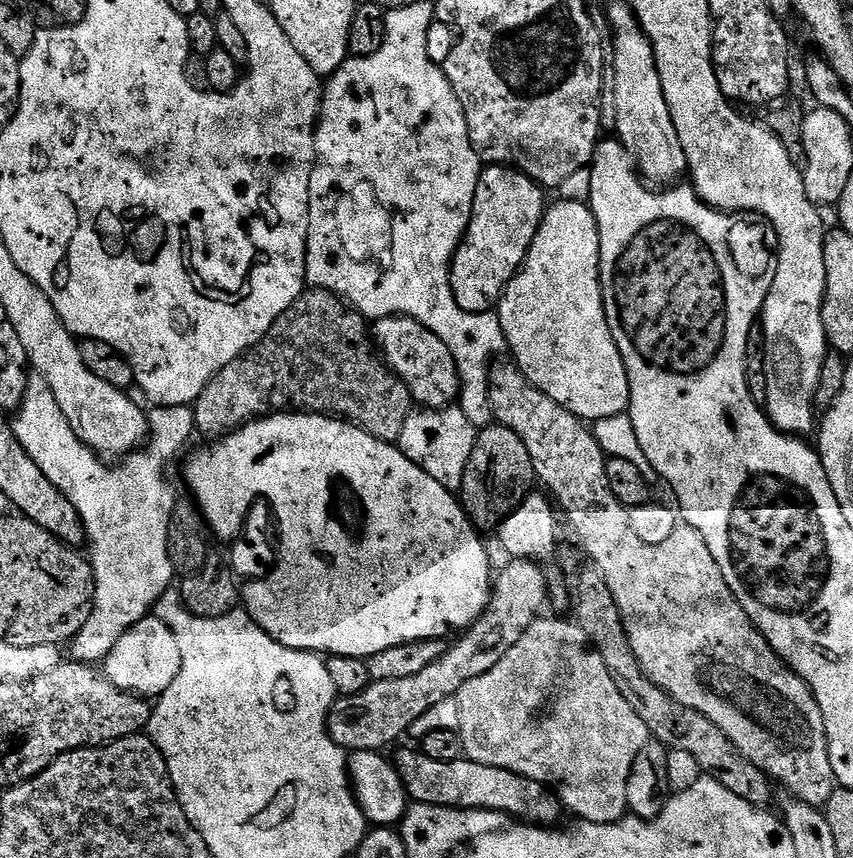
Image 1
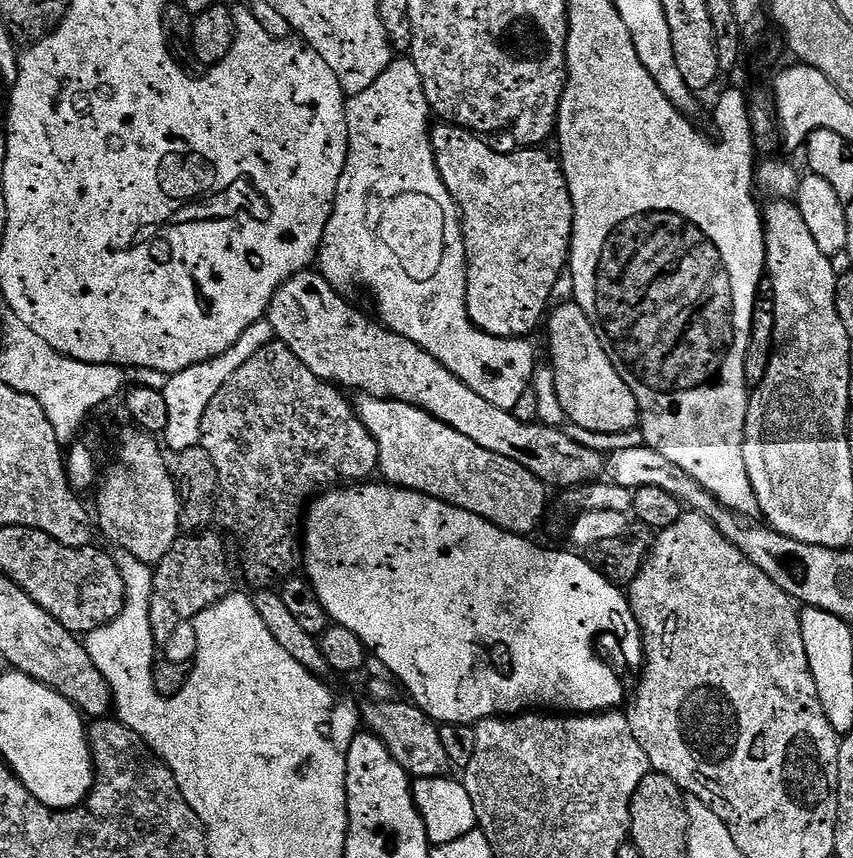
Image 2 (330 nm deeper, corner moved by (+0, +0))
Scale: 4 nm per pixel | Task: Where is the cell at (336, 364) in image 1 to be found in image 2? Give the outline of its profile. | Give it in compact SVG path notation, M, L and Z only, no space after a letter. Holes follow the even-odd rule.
M275 342L263 346L248 362L238 367L238 370L230 375L229 380L218 390L218 394L215 394L206 408L202 417L200 439L206 454L210 454L210 458L214 462L214 470L218 470L220 495L216 498L215 523L217 525L221 524L225 528L223 531L229 537L232 535L240 543L240 548L244 551L244 580L252 587L252 590L272 590L281 582L287 580L289 576L297 575L302 564L302 540L298 533L302 528L302 517L305 515L306 505L313 497L325 490L337 487L341 482L367 481L371 477L368 475L379 469L380 451L378 450L378 442L370 434L370 430L366 430L366 426L361 422L360 413L354 407L354 404L351 404L343 395L347 396L337 385L326 384L314 374L310 374L310 370L306 370L306 366L302 366L302 362L298 362L296 355L286 345Z

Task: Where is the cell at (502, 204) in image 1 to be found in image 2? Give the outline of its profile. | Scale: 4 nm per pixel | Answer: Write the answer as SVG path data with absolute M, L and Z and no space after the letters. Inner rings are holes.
M447 122L437 123L431 133L440 177L454 198L464 229L470 318L478 330L491 336L507 340L531 337L539 324L541 327L553 303L552 291L570 264L572 199L564 169L553 153L543 152L540 146L524 146L516 150L520 152L495 152L484 141L487 139Z

